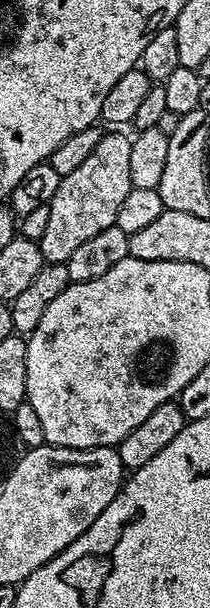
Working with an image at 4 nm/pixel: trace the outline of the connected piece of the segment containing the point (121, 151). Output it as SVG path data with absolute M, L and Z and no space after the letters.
M122 131L103 132L102 138L88 159L76 171L62 178L56 195L52 195L48 211L48 227L41 239L43 262L65 262L76 247L81 247L92 235L112 227L124 195L131 189L128 175L128 158L132 155L131 138Z

